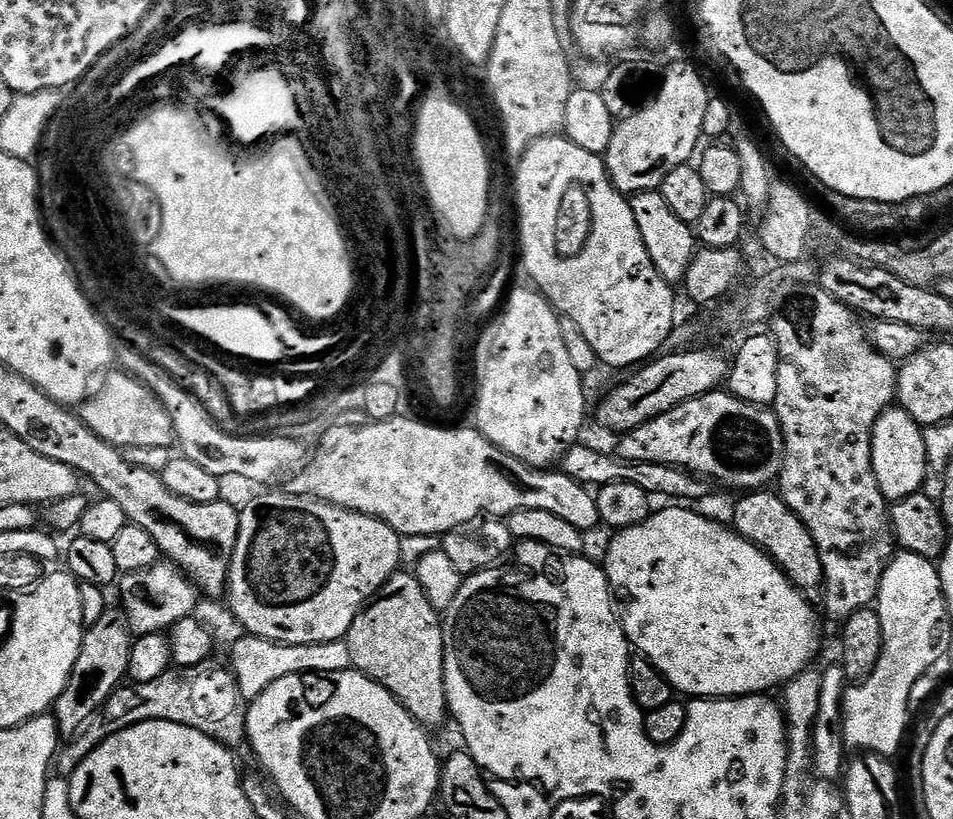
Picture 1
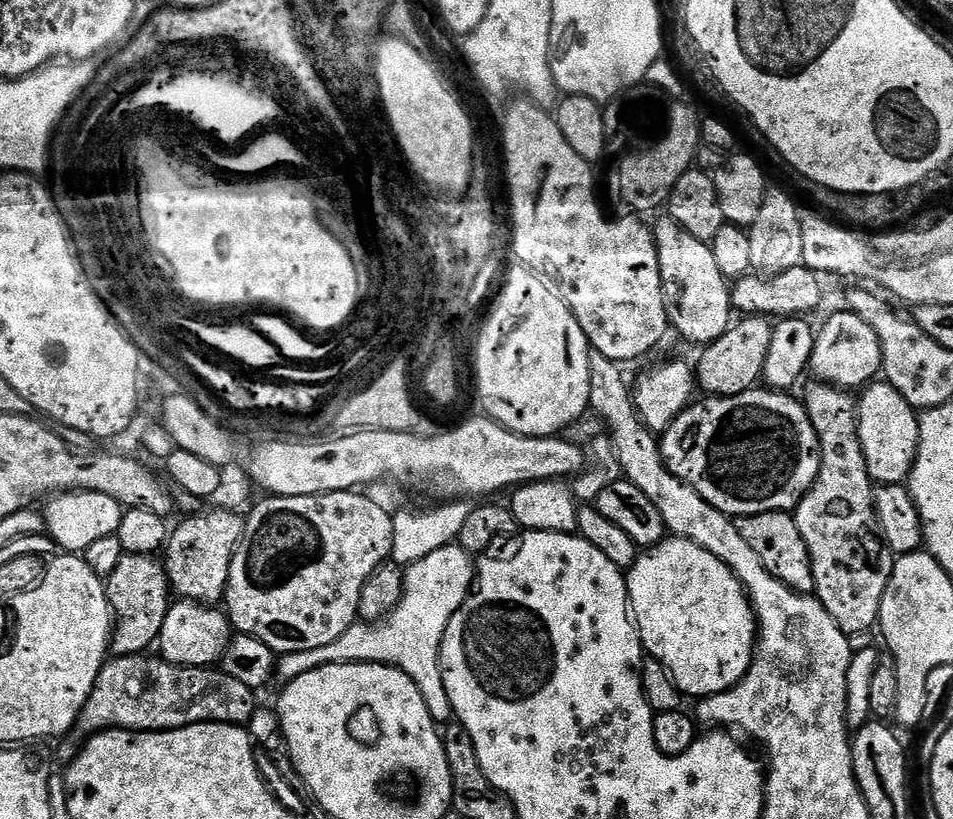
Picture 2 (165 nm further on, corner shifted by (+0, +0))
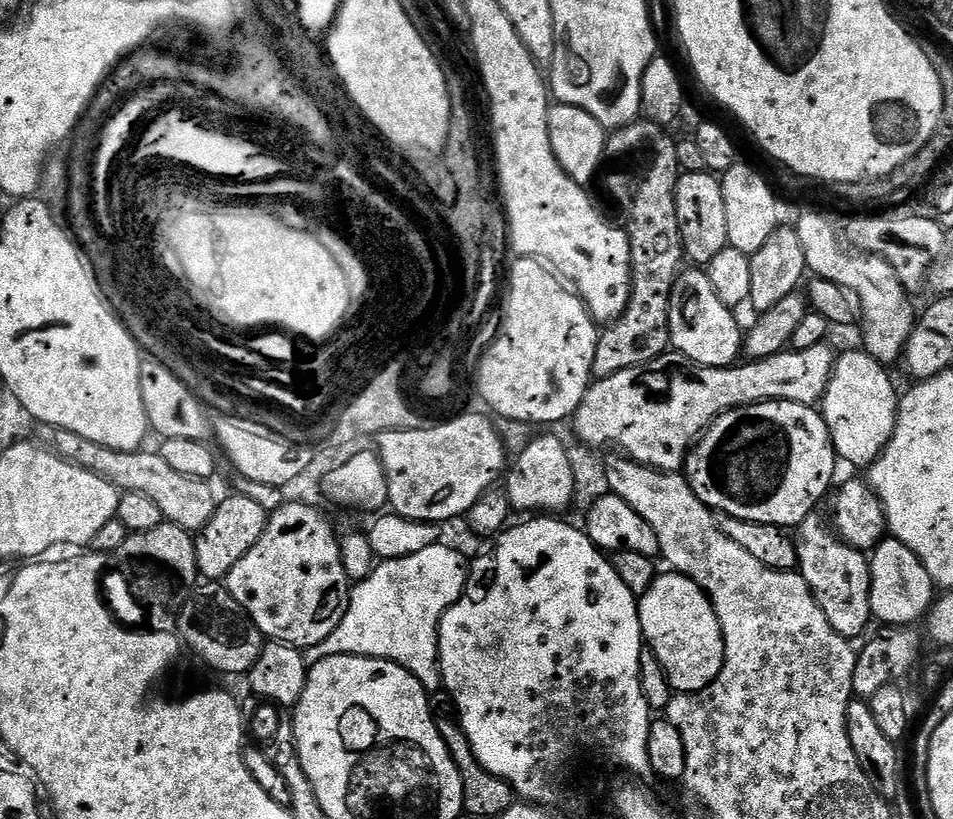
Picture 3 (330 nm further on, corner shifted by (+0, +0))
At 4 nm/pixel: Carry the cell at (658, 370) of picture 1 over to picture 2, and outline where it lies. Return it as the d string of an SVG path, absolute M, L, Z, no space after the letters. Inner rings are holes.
M744 316L729 326L715 342L707 345L701 351L704 353L700 356L700 365L697 363L694 368L699 391L708 396L733 396L734 394L742 394L757 387L762 380L766 353L770 350L772 326L773 321L763 316Z

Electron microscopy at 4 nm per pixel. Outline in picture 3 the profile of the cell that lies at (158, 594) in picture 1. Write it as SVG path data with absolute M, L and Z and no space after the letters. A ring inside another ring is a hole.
M228 496L219 501L212 520L195 537L196 566L208 582L220 582L245 554L262 538L268 525L269 509L264 509L252 496Z

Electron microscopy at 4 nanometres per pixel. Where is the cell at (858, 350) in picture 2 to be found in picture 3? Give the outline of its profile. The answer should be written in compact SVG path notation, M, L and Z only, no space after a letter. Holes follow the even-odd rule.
M825 342L810 346L810 350L785 350L770 358L737 362L730 368L702 366L678 351L669 350L649 364L622 370L605 380L596 380L576 411L576 436L592 448L604 448L607 444L613 444L617 453L645 464L648 468L656 468L659 472L680 472L693 444L723 412L745 408L748 404L757 404L763 400L819 405L824 399L824 391L838 355L837 349L832 349L830 345L831 343Z

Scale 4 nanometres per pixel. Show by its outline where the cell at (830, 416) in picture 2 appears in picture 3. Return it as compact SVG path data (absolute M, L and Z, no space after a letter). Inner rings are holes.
M813 514L795 529L796 562L800 577L808 584L818 606L822 606L822 614L826 614L830 626L852 642L874 620L870 606L872 566L865 553L845 544L825 520L820 514Z

